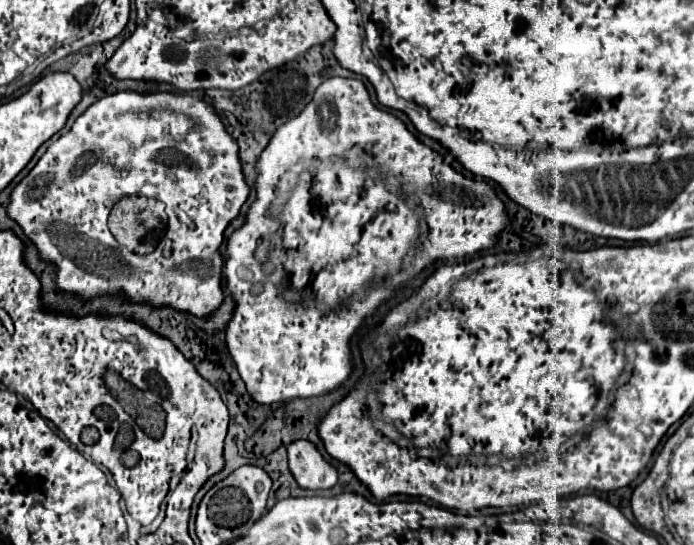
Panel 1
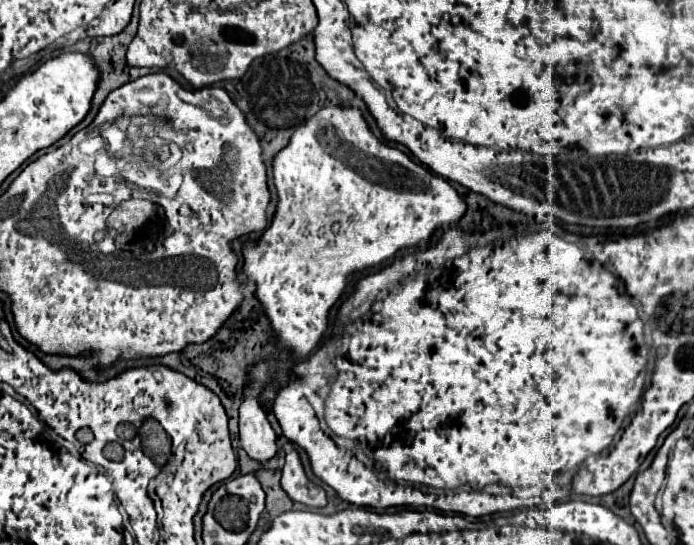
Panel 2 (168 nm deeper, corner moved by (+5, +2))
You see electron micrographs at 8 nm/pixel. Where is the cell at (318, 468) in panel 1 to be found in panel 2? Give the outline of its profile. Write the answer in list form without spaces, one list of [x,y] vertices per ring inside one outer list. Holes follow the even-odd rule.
[[[289,451],[285,455],[285,465],[283,465],[283,477],[281,485],[287,491],[287,495],[293,501],[299,501],[309,507],[323,507],[327,503],[325,489],[313,481],[309,481],[301,457],[297,451]]]

